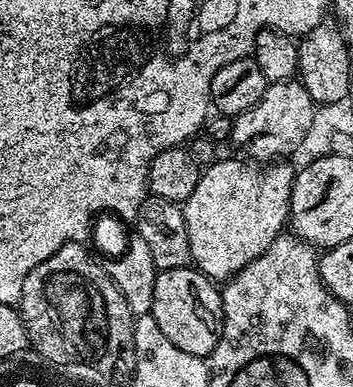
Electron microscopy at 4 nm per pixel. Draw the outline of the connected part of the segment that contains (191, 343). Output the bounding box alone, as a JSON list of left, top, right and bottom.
[150,266,222,357]

